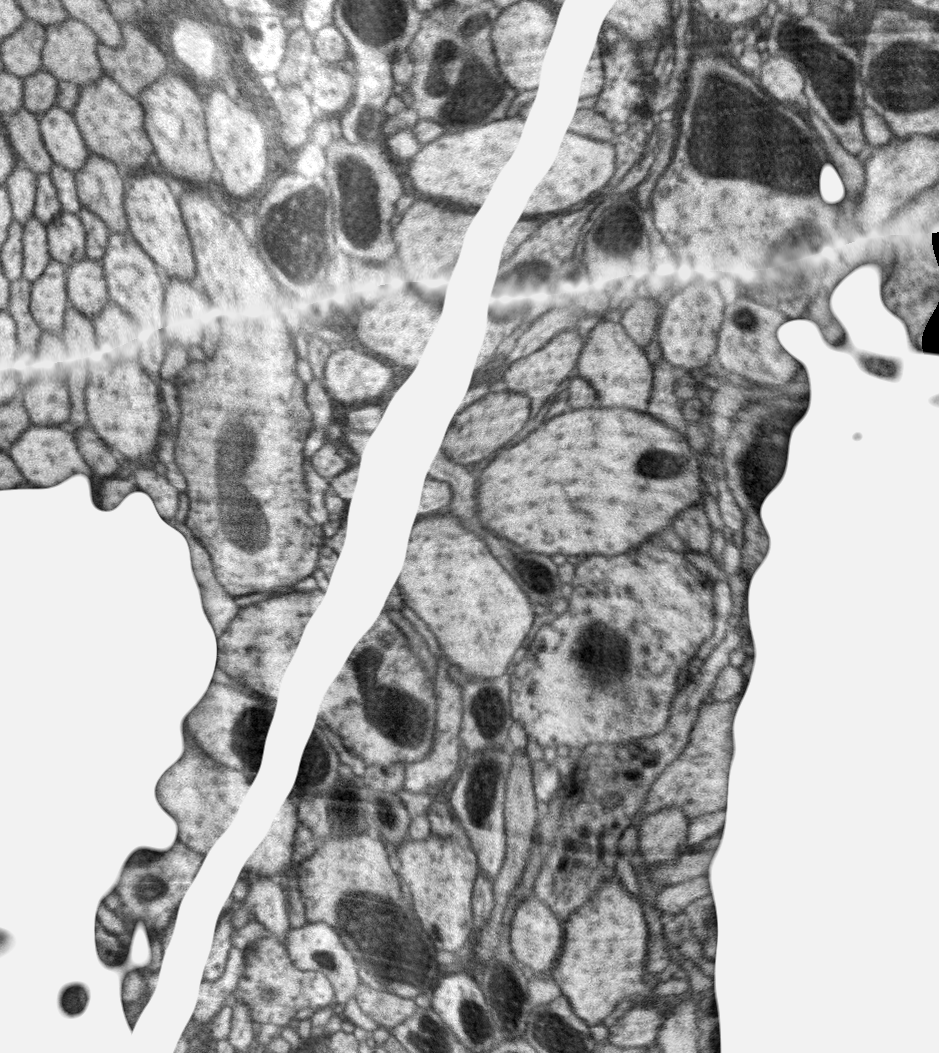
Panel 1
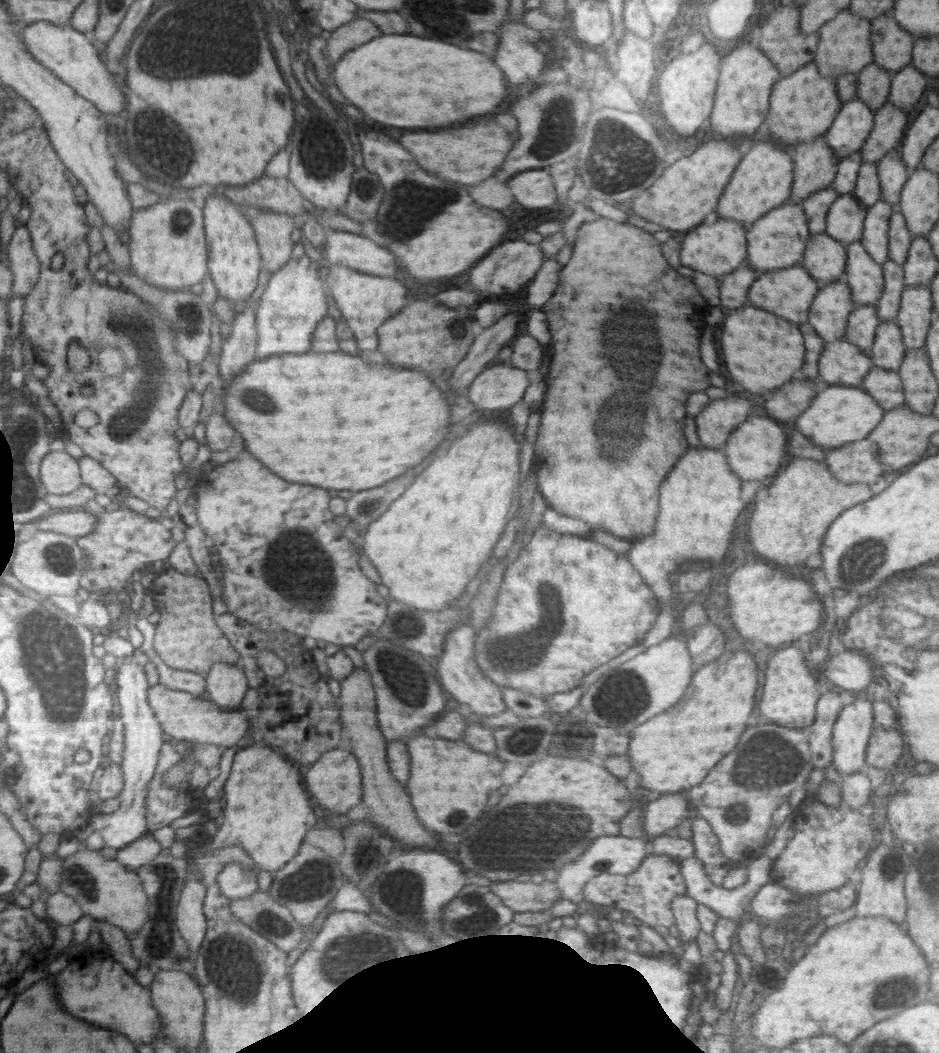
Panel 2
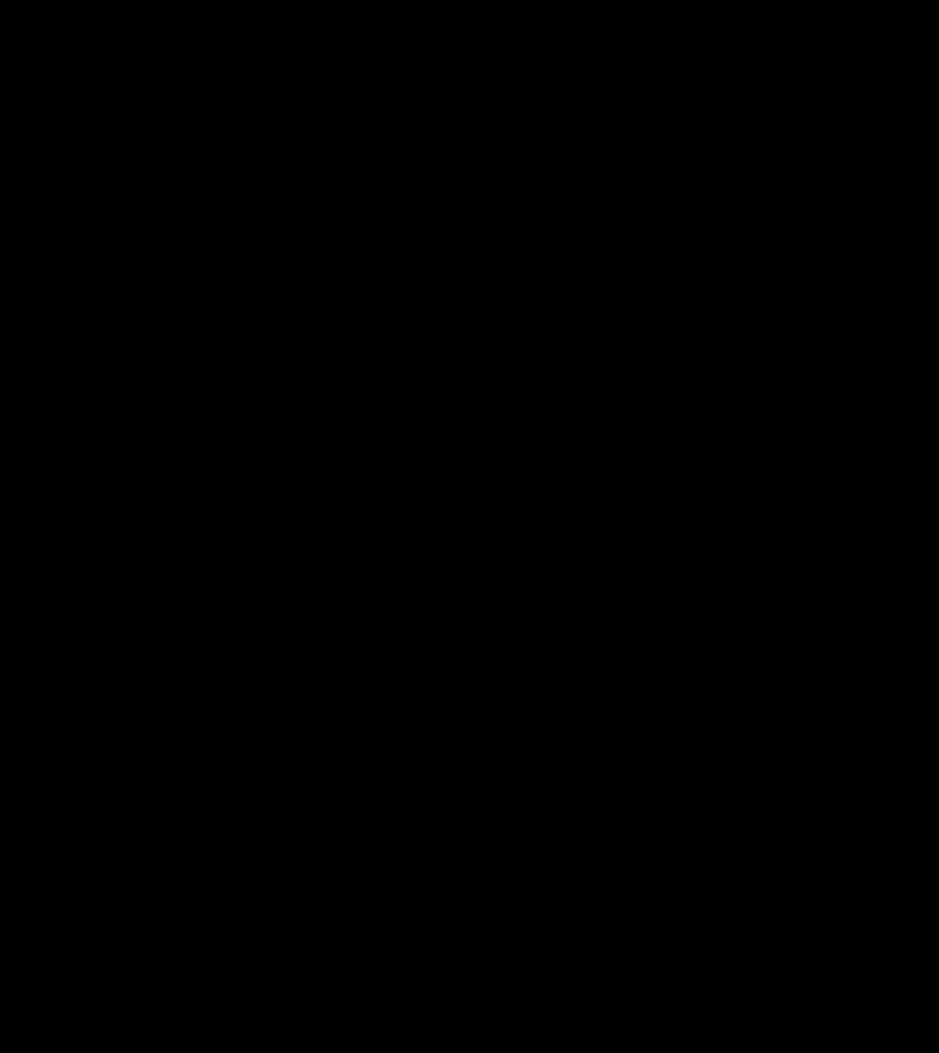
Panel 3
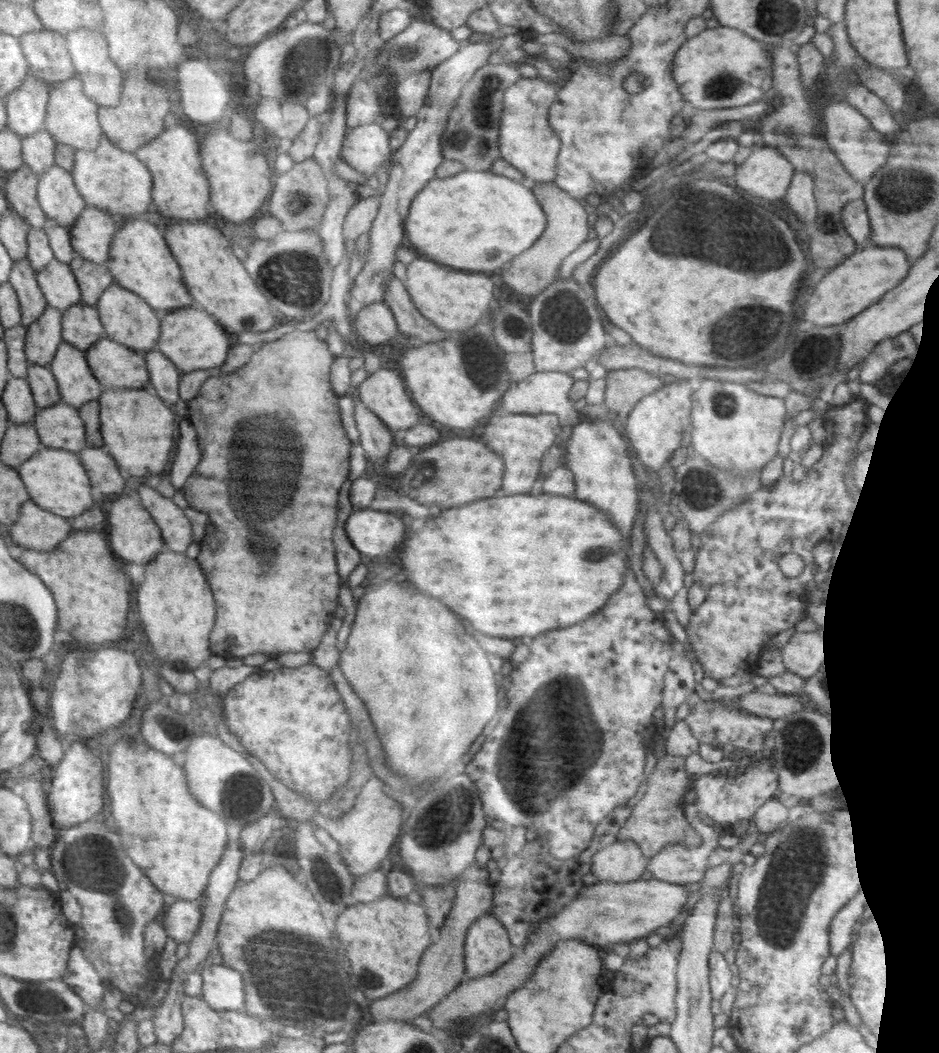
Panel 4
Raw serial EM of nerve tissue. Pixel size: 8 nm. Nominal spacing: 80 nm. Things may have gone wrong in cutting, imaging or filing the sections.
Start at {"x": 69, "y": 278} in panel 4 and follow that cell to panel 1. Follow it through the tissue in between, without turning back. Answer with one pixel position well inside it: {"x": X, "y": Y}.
{"x": 65, "y": 241}

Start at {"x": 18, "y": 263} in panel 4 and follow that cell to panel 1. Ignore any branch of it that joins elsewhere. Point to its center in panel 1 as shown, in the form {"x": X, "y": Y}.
{"x": 35, "y": 257}

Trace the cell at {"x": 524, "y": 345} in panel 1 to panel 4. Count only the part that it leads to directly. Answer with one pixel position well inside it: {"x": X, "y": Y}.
{"x": 547, "y": 392}

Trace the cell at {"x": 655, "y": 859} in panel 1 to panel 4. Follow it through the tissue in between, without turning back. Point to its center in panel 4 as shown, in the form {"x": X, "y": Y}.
{"x": 622, "y": 862}

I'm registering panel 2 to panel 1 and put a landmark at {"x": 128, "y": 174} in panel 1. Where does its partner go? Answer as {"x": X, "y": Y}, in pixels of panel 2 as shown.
{"x": 784, "y": 156}

